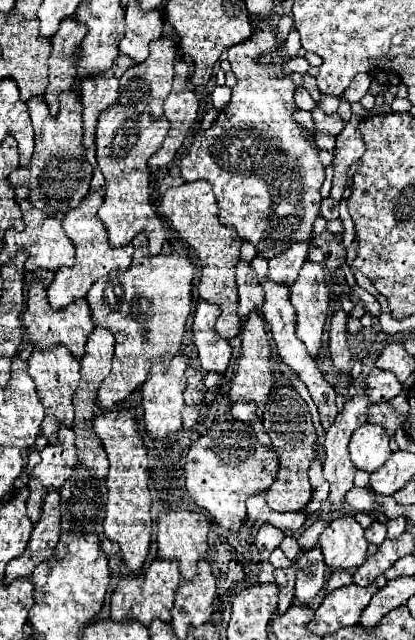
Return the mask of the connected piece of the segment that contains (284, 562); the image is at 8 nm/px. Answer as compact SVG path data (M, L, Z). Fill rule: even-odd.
M276 548L276 550L270 554L270 564L272 564L274 568L288 568L288 566L292 566L292 560L288 560L288 558L284 556L284 552L282 552L280 548Z

